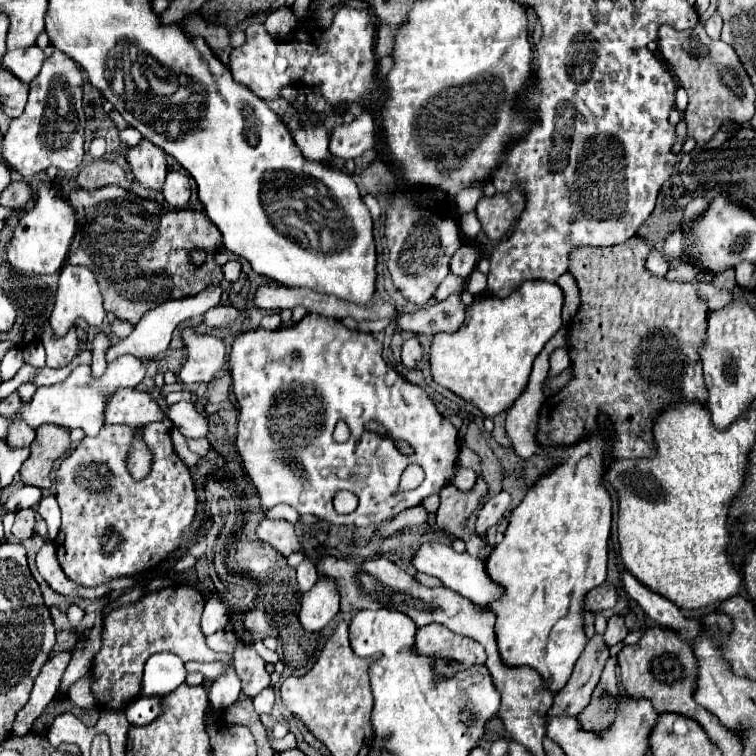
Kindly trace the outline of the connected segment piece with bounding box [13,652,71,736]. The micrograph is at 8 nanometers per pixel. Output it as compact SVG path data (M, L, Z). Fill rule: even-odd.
M59 652L59 654L51 656L51 658L43 664L43 668L41 668L41 672L39 672L35 684L33 684L31 698L29 698L29 702L25 704L25 708L17 714L17 720L15 720L15 724L13 724L13 734L15 734L15 736L25 736L25 734L31 730L33 722L37 720L37 716L39 716L39 714L47 708L47 704L57 696L61 676L63 676L63 672L65 672L69 660L71 660L71 652Z

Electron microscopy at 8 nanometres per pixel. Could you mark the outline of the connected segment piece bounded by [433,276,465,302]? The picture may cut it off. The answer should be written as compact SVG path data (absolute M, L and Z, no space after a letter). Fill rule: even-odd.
M447 276L443 282L441 282L441 286L435 290L435 300L445 300L447 296L451 296L457 288L463 288L465 286L465 280L457 280L457 276Z

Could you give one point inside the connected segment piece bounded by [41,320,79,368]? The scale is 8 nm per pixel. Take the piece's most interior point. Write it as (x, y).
(60, 353)

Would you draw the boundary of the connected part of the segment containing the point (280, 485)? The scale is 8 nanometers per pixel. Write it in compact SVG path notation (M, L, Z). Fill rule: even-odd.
M307 314L291 328L257 328L235 338L229 354L233 394L239 404L235 446L265 510L277 504L289 504L301 516L315 514L325 522L345 526L383 524L405 508L419 506L423 498L439 492L451 480L459 454L455 426L437 412L423 388L405 382L399 372L389 368L381 352L383 344L369 332L349 330L337 318L325 318L321 314ZM339 420L345 420L351 428L351 438L345 444L333 440L333 430ZM397 440L409 442L415 452L409 456L401 454ZM409 464L423 466L425 480L417 490L403 492L399 490L399 480ZM339 490L357 494L359 506L353 514L341 516L335 512L333 498Z

